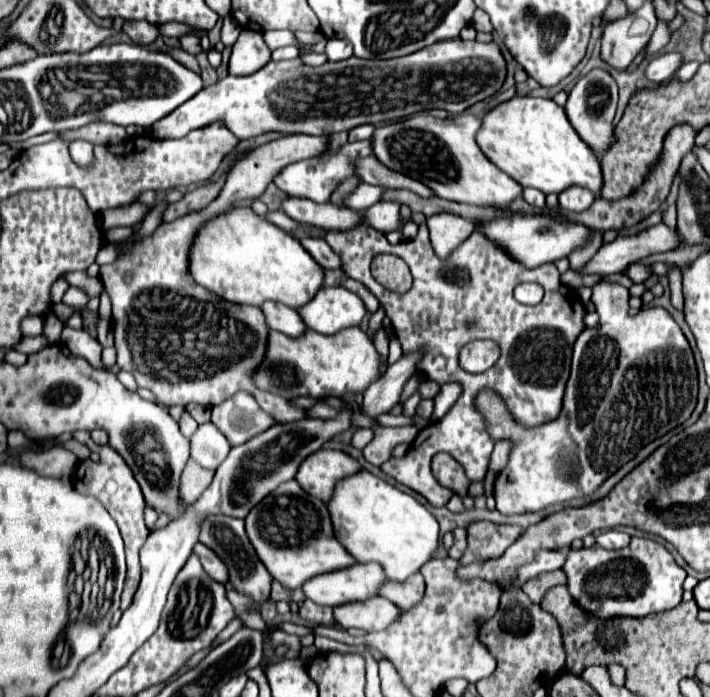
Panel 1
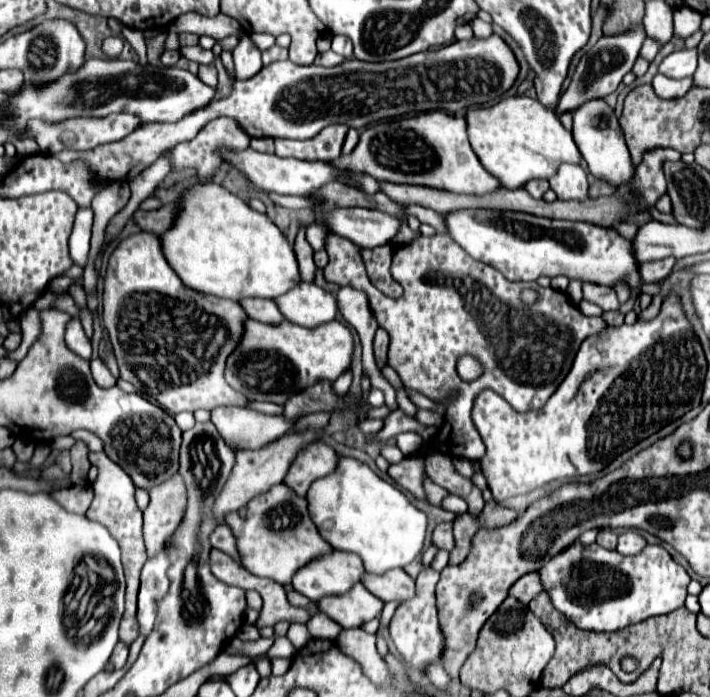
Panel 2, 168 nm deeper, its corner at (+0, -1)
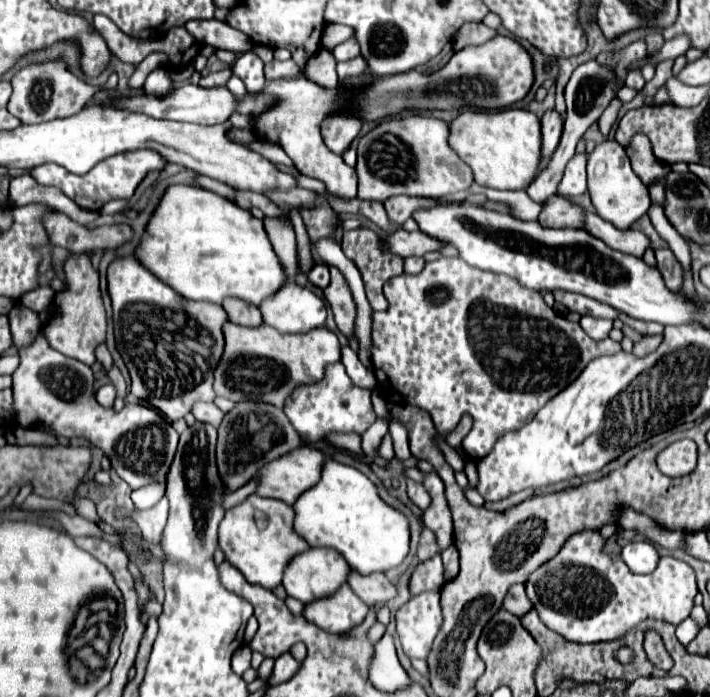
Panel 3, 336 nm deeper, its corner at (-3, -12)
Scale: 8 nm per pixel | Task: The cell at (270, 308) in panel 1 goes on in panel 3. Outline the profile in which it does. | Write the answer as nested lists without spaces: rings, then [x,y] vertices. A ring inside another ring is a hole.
[[[224,298],[222,300],[222,308],[228,314],[228,320],[240,326],[258,326],[262,324],[262,316],[258,312],[256,306],[246,304],[244,300],[238,298]]]

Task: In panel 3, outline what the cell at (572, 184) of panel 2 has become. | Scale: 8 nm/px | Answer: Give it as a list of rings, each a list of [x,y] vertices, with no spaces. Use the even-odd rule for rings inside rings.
[[[586,152],[574,154],[572,160],[566,164],[564,178],[558,186],[560,196],[578,196],[586,192]]]

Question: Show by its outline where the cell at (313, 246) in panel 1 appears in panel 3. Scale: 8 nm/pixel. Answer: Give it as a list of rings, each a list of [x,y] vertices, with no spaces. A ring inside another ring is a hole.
[[[316,264],[316,266],[312,268],[312,272],[308,274],[308,280],[310,280],[314,286],[318,286],[318,288],[326,288],[328,282],[330,282],[328,266],[324,266],[324,264]]]

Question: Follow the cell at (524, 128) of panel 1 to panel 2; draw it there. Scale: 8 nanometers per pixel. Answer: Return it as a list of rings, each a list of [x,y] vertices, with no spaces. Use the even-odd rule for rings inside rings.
[[[507,97],[493,107],[469,109],[467,133],[483,167],[507,189],[519,189],[531,179],[549,181],[557,175],[561,163],[583,163],[571,131],[561,125],[555,109],[545,107],[531,97]]]

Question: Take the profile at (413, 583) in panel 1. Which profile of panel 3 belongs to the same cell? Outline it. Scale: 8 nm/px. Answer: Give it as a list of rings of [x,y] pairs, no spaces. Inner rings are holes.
[[[352,570],[348,574],[346,582],[354,590],[354,594],[368,606],[382,606],[384,602],[388,602],[390,598],[396,596],[394,584],[382,572],[364,576],[364,574],[358,574]]]

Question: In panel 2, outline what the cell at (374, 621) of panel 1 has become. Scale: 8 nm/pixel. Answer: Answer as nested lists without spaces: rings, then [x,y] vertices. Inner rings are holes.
[[[363,583],[355,585],[351,593],[345,593],[343,597],[325,597],[319,601],[319,609],[329,615],[333,621],[337,621],[343,629],[361,627],[363,623],[375,619],[383,611],[383,601],[371,595]]]

